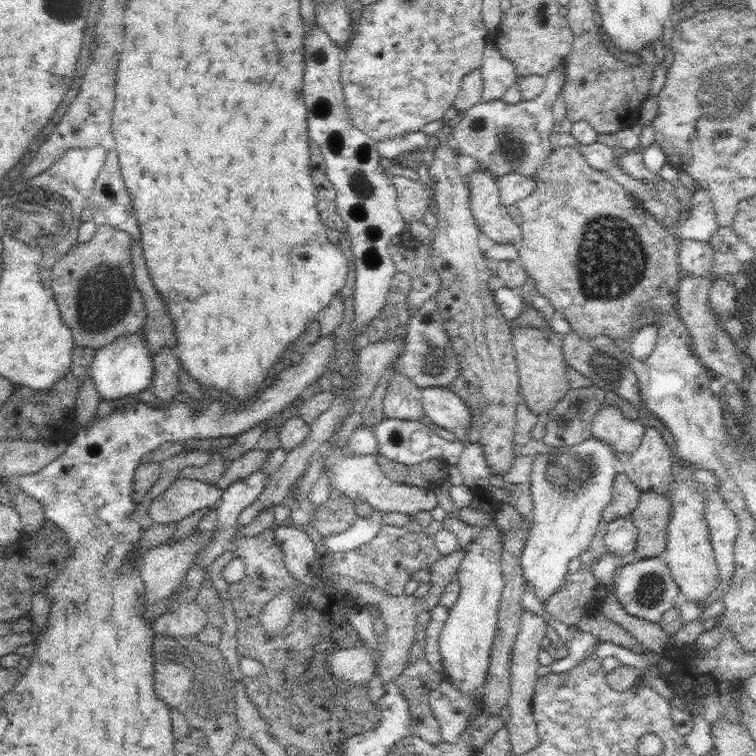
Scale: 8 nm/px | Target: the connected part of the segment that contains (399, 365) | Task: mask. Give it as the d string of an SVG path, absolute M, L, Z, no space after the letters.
M431 298L425 302L423 308L411 310L409 314L409 336L405 336L405 348L403 354L393 362L393 368L407 376L415 386L423 388L449 388L453 384L453 380L459 376L459 362L457 356L453 352L453 346L445 334L441 316L439 316L439 308L437 308L437 300Z

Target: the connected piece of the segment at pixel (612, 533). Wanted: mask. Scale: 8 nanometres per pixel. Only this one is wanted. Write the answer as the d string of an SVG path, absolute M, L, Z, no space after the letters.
M617 518L607 526L605 534L605 548L607 554L615 556L625 556L627 552L637 548L637 530L633 526L631 518Z

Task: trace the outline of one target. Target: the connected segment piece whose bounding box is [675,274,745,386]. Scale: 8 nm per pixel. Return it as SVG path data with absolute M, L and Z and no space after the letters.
M683 274L681 282L679 282L679 294L677 294L677 316L679 320L687 326L687 332L691 336L691 350L693 354L699 358L699 362L717 378L729 378L731 382L735 382L737 386L743 384L745 372L741 370L741 360L735 358L733 354L733 340L729 338L729 334L723 330L721 320L715 316L715 312L709 306L709 286L711 282L707 278L699 278L699 276L689 276Z

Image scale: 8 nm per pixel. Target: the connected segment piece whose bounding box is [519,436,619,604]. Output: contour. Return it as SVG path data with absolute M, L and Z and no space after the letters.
M595 436L581 444L561 446L555 452L533 460L529 474L533 516L529 518L531 530L521 550L519 566L525 584L531 586L541 604L563 586L567 562L575 556L581 558L581 554L589 550L593 534L603 520L605 506L613 498L613 478L617 472L619 466L613 446L595 440Z

